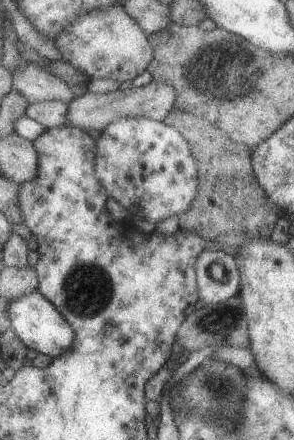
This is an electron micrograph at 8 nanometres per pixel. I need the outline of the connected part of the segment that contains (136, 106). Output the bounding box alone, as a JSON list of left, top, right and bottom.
[68,81,177,133]

